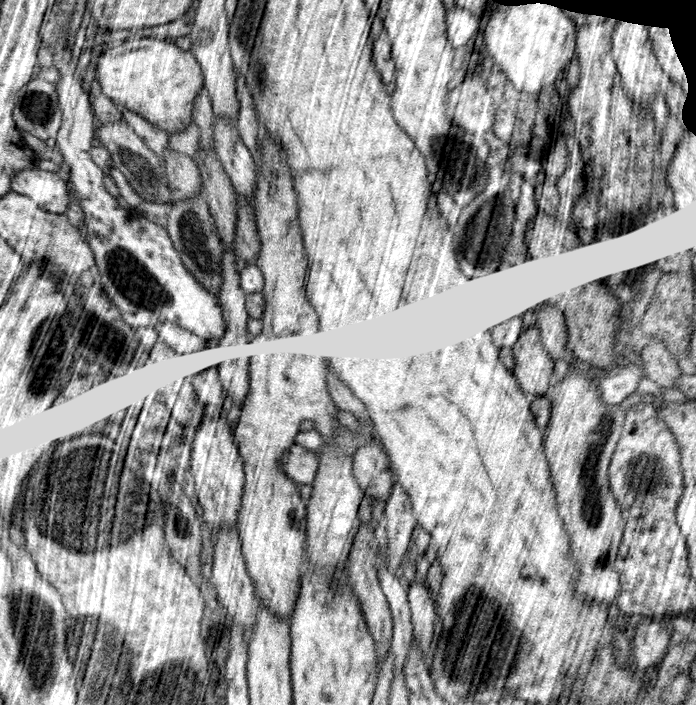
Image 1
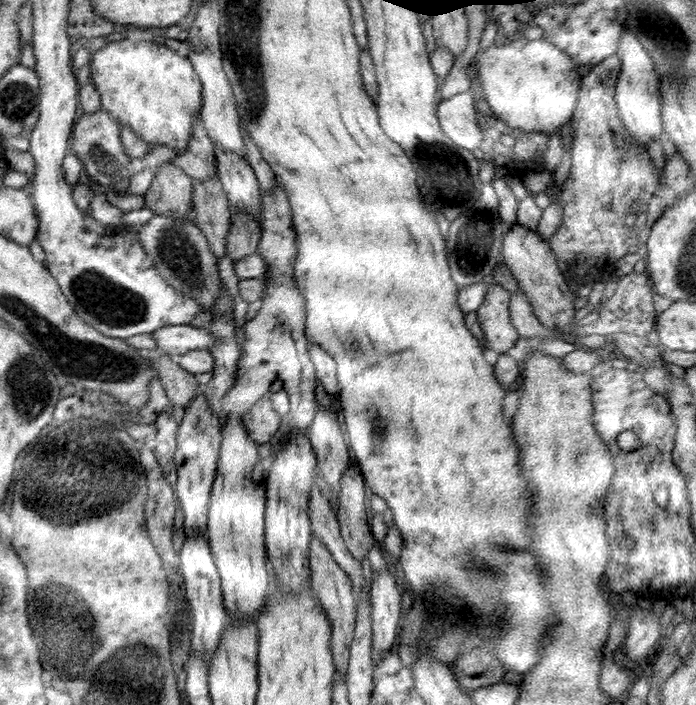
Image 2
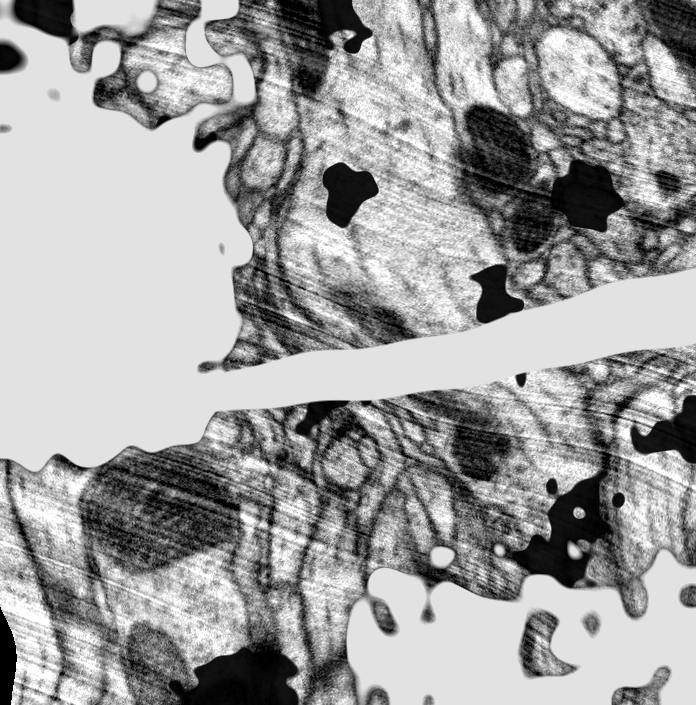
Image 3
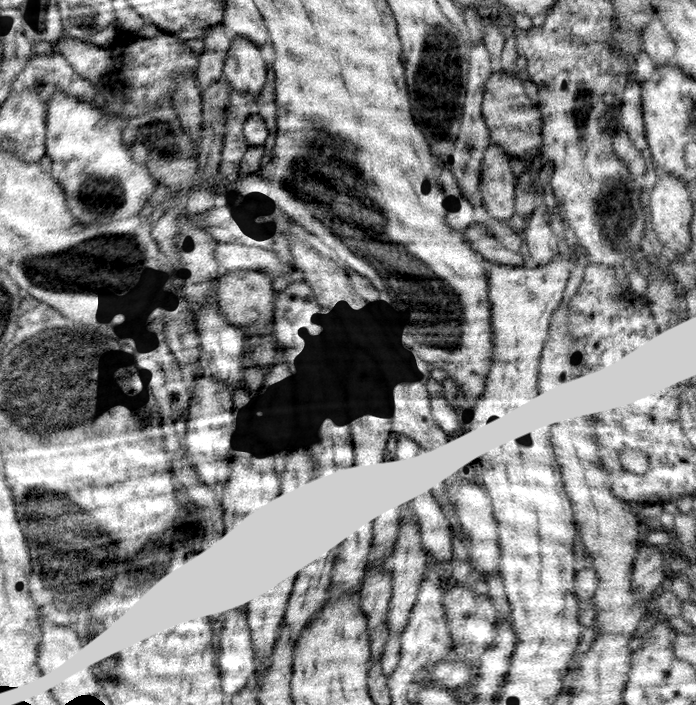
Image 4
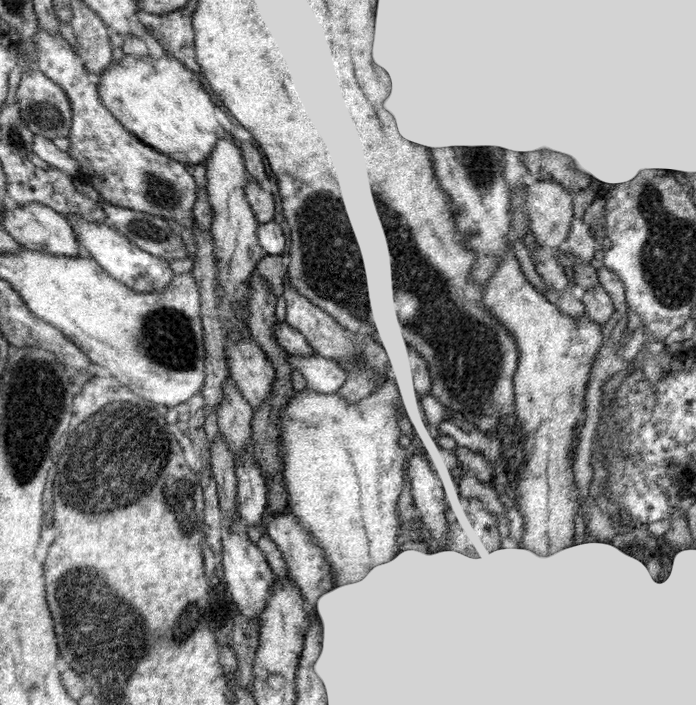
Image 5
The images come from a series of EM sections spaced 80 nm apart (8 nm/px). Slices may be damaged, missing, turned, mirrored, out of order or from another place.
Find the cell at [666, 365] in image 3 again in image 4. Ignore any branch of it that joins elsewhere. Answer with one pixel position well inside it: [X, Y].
[521, 475]

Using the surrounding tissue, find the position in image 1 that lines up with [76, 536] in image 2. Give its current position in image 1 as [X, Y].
[101, 564]

